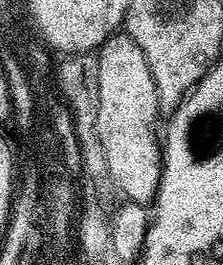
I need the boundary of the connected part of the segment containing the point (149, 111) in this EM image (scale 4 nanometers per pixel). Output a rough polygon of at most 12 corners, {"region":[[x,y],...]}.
{"region":[[124,31],[96,50],[96,131],[127,201],[162,178],[158,88]]}

